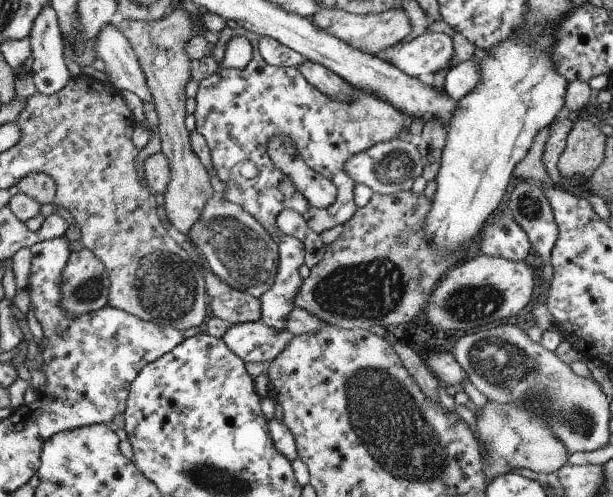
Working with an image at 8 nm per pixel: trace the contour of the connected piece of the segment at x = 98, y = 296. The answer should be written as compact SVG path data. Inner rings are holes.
M87 248L81 249L81 251L73 251L69 254L67 267L63 271L59 307L63 309L65 317L69 317L69 319L77 319L79 315L98 311L98 309L108 305L109 286L107 270L103 262L95 257L93 251L89 251Z

